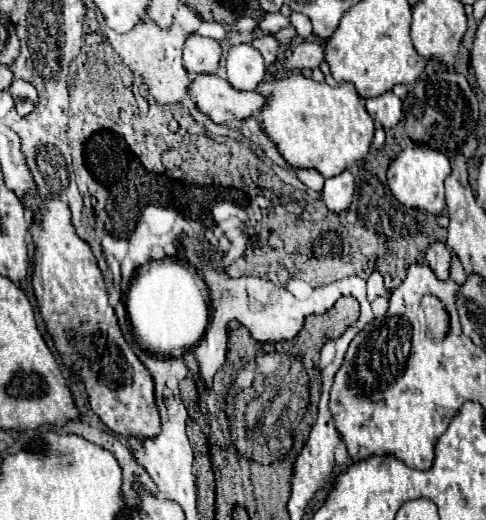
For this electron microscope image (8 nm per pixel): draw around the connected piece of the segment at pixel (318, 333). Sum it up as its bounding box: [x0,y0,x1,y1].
[294,296,360,420]

